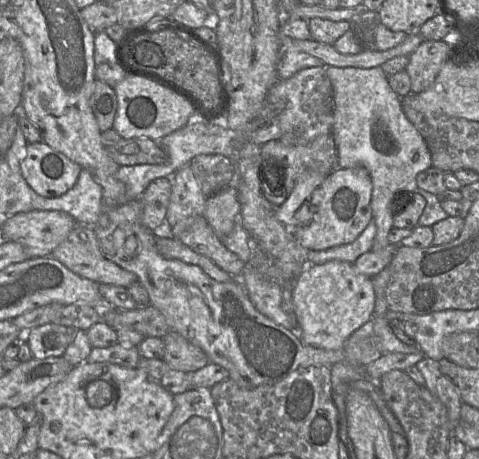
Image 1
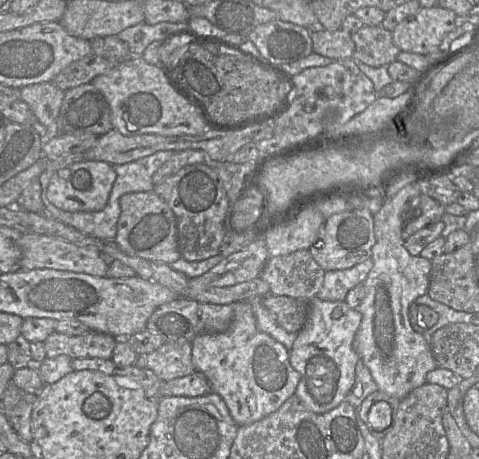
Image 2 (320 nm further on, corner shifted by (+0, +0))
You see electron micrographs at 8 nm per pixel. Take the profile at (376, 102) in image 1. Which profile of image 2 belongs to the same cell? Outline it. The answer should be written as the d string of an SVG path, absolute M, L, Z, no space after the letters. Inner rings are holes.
M417 178L416 181L399 190L393 197L385 198L384 195L381 209L373 215L375 237L375 243L371 248L373 267L363 282L365 297L357 308L361 313L362 320L353 341L353 349L369 369L378 390L399 400L413 389L425 384L426 374L438 367L429 343L421 333L414 331L409 321L409 307L416 298L427 293L431 272L431 261L421 256L410 255L405 249L404 240L401 237L403 223L407 220L408 213L412 212L413 215L413 199L418 198L421 194L423 194L423 180Z

